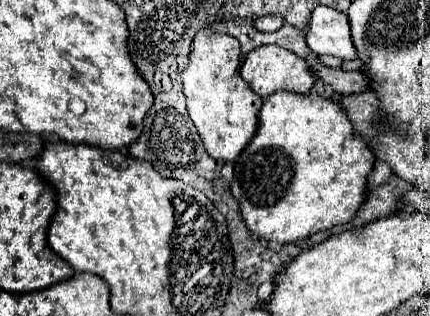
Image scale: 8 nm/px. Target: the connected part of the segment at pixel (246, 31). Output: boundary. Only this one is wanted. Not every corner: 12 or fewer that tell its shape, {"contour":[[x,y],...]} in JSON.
{"contour":[[213,23],[193,39],[183,93],[215,161],[255,137],[263,99],[241,77],[249,51],[307,59],[305,33]]}

